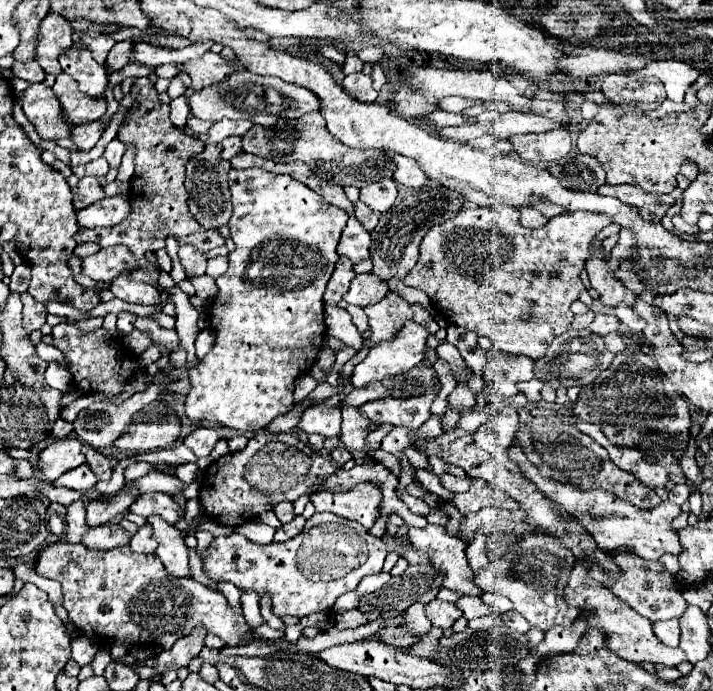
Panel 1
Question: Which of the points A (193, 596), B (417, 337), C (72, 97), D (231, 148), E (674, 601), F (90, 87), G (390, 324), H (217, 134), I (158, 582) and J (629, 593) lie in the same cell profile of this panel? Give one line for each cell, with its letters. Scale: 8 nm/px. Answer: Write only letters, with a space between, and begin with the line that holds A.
A I
B
C
D
E J
F
G
H

